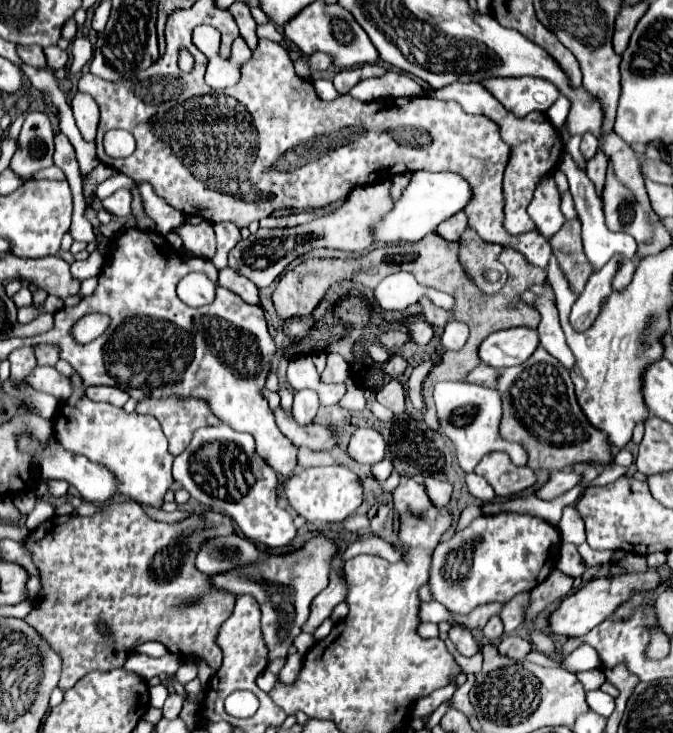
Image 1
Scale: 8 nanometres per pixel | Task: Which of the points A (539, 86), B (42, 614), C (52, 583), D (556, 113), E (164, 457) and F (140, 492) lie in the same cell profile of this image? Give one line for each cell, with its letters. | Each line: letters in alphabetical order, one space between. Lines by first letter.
A
B C
D
E F

